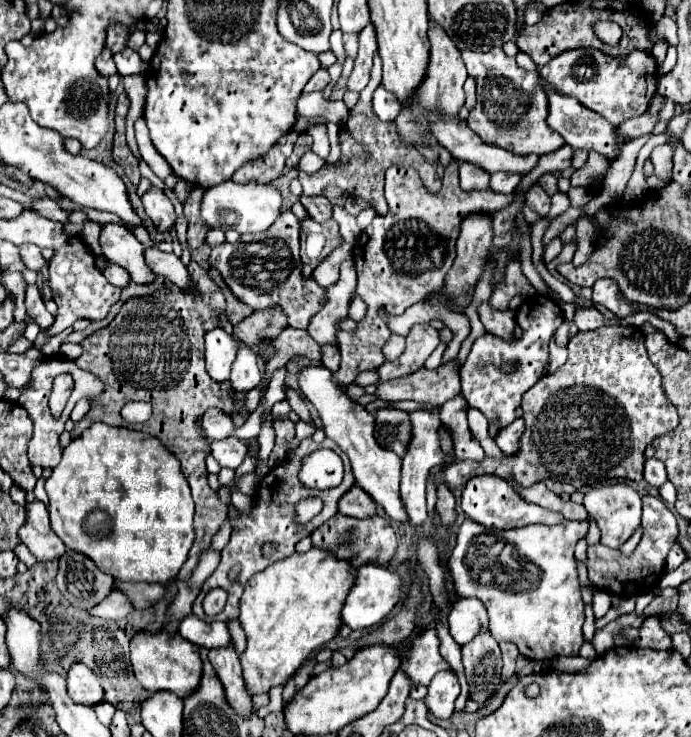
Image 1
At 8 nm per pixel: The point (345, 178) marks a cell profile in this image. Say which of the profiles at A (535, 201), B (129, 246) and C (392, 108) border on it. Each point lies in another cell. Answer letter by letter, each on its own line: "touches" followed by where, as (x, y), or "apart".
A: apart
B: apart
C: touches (374, 110)

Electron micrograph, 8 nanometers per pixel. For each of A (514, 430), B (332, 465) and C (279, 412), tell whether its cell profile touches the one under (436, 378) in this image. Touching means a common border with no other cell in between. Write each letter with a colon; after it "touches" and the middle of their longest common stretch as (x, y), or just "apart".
A: apart
B: apart
C: apart

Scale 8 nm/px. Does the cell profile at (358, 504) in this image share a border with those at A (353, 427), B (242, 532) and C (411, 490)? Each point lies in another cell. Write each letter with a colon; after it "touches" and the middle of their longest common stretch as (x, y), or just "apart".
A: touches (366, 492)
B: touches (343, 496)
C: apart

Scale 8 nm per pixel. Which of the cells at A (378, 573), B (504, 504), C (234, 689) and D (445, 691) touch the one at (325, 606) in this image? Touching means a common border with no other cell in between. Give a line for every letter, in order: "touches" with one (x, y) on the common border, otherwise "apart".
A: touches (345, 597)
B: apart
C: touches (241, 678)
D: apart

